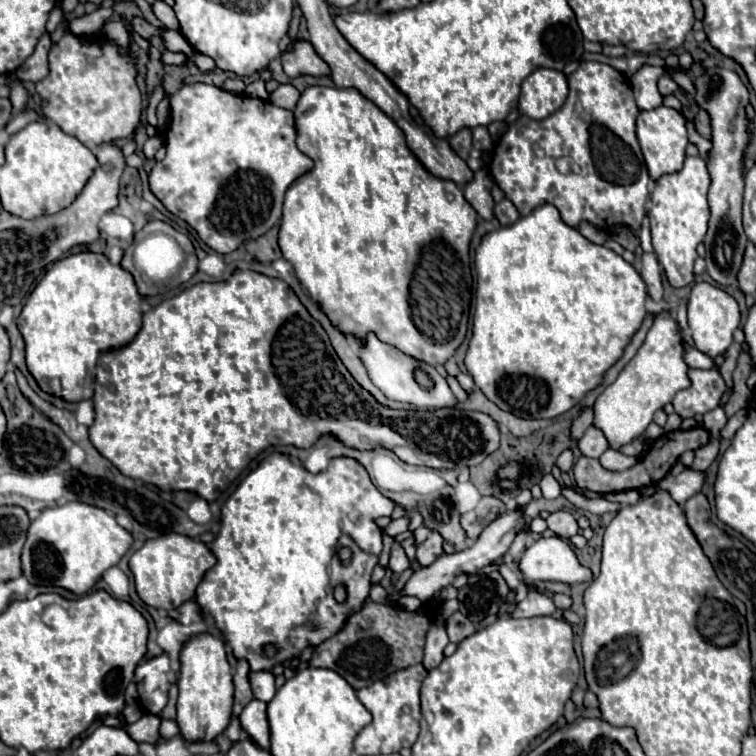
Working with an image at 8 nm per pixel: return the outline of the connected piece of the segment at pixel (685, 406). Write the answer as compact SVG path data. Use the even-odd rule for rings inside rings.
M690 368L688 378L690 386L686 390L680 390L672 400L674 410L682 418L694 418L708 410L714 410L720 404L722 394L726 392L722 376L714 368L710 370Z

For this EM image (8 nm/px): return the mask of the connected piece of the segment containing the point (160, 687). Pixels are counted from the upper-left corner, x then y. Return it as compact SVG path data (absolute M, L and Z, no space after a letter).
M168 654L144 660L136 668L136 688L140 694L140 704L150 714L160 714L168 702L168 688L174 680L174 670L170 666Z

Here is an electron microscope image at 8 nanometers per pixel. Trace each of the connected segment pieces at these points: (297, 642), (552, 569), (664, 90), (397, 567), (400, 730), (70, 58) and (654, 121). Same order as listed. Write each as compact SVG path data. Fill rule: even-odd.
M278 452L270 454L240 482L222 508L222 526L212 542L212 554L218 562L206 572L194 598L200 614L214 622L236 660L246 660L252 672L272 672L276 664L300 658L306 648L318 646L338 634L346 620L362 610L372 588L368 586L372 568L378 564L382 552L382 532L374 524L374 518L392 514L394 506L392 500L384 498L378 488L374 488L366 470L350 458L334 458L326 472L312 476L302 466L292 464L288 456ZM342 534L348 534L362 550L354 552L348 568L340 566L336 552ZM338 582L348 584L348 600L344 604L332 600ZM266 644L276 644L284 654L278 654L274 660L264 658L262 648Z
M540 536L532 546L526 548L526 552L522 554L522 558L518 562L518 568L522 572L526 586L530 590L536 590L542 594L546 594L546 584L550 584L550 582L564 582L564 584L574 586L574 584L582 584L582 582L592 580L592 572L580 564L572 544L558 538L558 536L550 536L550 538Z
M664 74L662 78L658 80L658 89L662 96L666 96L666 94L674 94L674 92L678 92L680 90L680 86L670 78L667 74Z
M394 544L394 546L392 546L388 568L390 568L390 572L392 572L392 584L398 582L400 574L402 574L406 568L410 568L410 560L408 560L408 556L406 556L406 552L404 552L404 548L402 548L400 544Z
M422 664L410 666L406 670L398 670L390 674L380 684L362 688L356 692L358 700L368 708L372 714L372 722L362 728L362 732L354 740L356 754L392 754L400 752L402 748L410 748L420 732L420 682L426 676L426 668Z
M64 34L62 40L50 50L50 74L36 82L36 92L46 100L42 108L44 116L58 124L66 134L78 138L84 146L94 150L100 144L114 142L118 138L128 138L140 124L142 112L142 94L136 84L136 70L132 56L120 56L116 44L104 36L96 38L92 44L84 44L74 34Z
M658 106L654 110L642 110L636 120L636 136L650 172L650 178L658 178L666 172L676 172L682 168L686 158L686 146L688 146L688 128L686 118L668 106Z

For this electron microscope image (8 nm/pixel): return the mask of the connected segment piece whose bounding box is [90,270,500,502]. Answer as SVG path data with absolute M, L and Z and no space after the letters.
M236 272L232 280L226 282L202 282L196 284L182 294L164 300L160 306L156 306L152 312L144 314L144 324L138 336L118 352L106 352L98 358L96 366L96 390L94 390L94 410L96 418L90 426L90 440L102 452L104 458L108 458L124 476L138 478L146 484L154 484L160 490L188 490L202 496L206 502L214 502L214 490L226 490L244 470L246 466L264 450L271 445L296 446L296 448L310 448L314 446L320 436L328 434L342 442L348 448L354 450L376 450L386 448L392 450L400 460L406 464L416 466L430 466L430 468L454 468L454 466L474 466L480 464L488 454L496 452L500 446L500 432L496 422L482 414L472 410L434 410L434 412L416 412L416 410L394 410L384 404L378 406L378 400L364 390L364 410L362 410L362 386L352 378L352 374L346 370L346 366L340 362L338 354L330 346L328 334L324 328L306 312L306 308L300 304L296 294L290 290L288 284L284 284L278 278L268 278L258 272Z

